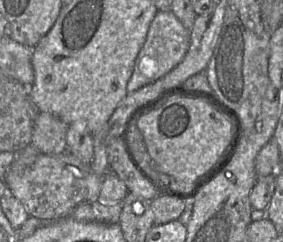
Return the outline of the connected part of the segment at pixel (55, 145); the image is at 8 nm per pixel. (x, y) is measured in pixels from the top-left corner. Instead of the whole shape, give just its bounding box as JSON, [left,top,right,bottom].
[31,112,68,155]

